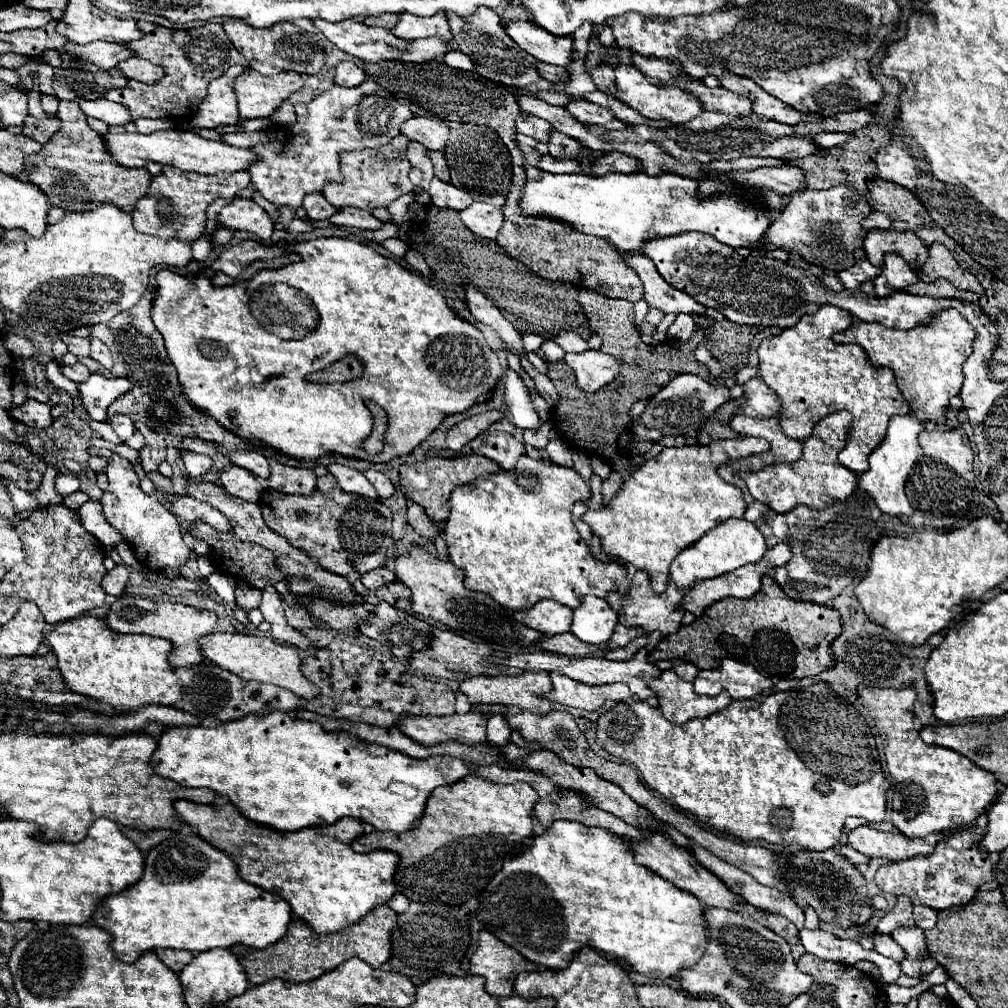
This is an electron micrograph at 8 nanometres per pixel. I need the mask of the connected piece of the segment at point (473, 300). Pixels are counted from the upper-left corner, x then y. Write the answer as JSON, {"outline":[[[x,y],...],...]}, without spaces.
{"outline":[[[466,287],[466,303],[468,303],[470,313],[478,321],[492,327],[508,347],[514,347],[518,353],[526,353],[524,345],[522,345],[522,335],[512,327],[510,321],[504,319],[504,315],[492,301],[488,301],[484,295],[480,295],[480,291],[476,291],[474,287]]]}

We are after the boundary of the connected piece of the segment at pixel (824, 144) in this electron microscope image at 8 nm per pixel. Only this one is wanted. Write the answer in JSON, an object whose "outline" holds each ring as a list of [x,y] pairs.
{"outline":[[[822,133],[822,135],[814,135],[814,145],[820,147],[820,149],[830,149],[838,143],[842,143],[848,135],[846,133]]]}

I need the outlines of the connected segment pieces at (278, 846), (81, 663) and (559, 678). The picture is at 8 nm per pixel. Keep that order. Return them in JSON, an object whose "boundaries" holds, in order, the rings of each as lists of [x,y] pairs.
{"boundaries":[[[[174,801],[174,811],[184,823],[188,823],[202,839],[206,839],[210,845],[224,851],[238,867],[240,879],[258,885],[262,889],[268,889],[282,899],[286,899],[292,907],[292,911],[306,921],[318,935],[338,933],[344,927],[350,927],[358,923],[366,913],[370,913],[374,907],[384,905],[394,893],[394,867],[398,863],[396,855],[390,851],[370,851],[370,853],[354,853],[350,849],[352,839],[362,835],[362,823],[350,817],[344,817],[332,825],[318,825],[318,827],[304,827],[300,831],[282,833],[270,827],[264,827],[260,823],[254,823],[246,817],[242,817],[234,805],[200,805],[192,801]]],[[[80,615],[56,625],[46,633],[46,639],[58,657],[66,687],[76,693],[124,709],[138,709],[150,703],[174,705],[180,701],[182,685],[168,663],[172,653],[168,639],[108,631],[106,621],[92,615]]],[[[550,673],[550,679],[552,679],[554,689],[548,693],[548,699],[568,705],[568,707],[594,711],[608,701],[618,703],[618,701],[632,699],[632,691],[622,683],[592,687],[592,685],[582,685],[574,679],[568,679],[560,673]]]]}

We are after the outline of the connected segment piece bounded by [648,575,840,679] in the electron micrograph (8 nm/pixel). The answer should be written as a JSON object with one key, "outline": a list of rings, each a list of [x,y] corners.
{"outline":[[[764,575],[762,589],[750,597],[750,599],[736,599],[726,597],[716,601],[714,605],[706,607],[706,611],[690,625],[680,627],[674,635],[662,637],[660,645],[648,655],[650,663],[656,663],[660,659],[684,659],[694,663],[698,669],[712,669],[720,663],[720,659],[730,657],[742,663],[752,663],[762,675],[768,675],[770,679],[802,679],[802,677],[814,677],[826,669],[832,667],[834,659],[826,653],[826,663],[818,659],[818,647],[826,641],[832,643],[840,635],[840,615],[836,609],[830,609],[826,605],[806,603],[806,601],[794,601],[790,599],[776,579]]]}

